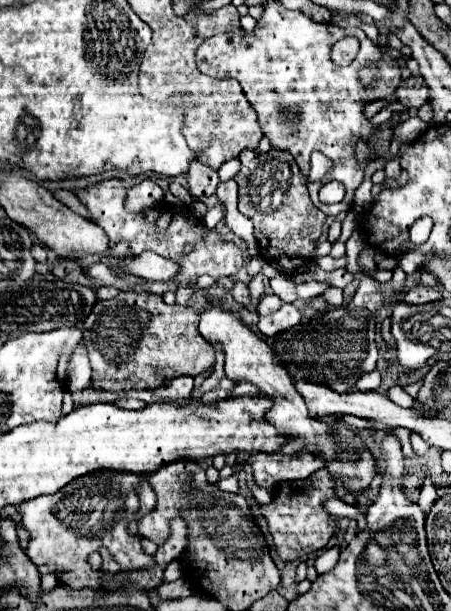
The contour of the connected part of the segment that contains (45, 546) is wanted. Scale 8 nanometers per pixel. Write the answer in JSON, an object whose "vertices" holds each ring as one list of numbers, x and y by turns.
{"vertices":[[91,473,91,475,83,475,75,481,69,483,69,489,61,489,53,495,43,495,31,501,25,501,19,505,21,513,23,513,23,527,31,533,31,541,29,541,29,549,27,555,29,559,41,567,41,565,53,565,57,579,61,583,67,583,73,589,83,589,83,587,95,587,95,589,103,589,103,571,93,571,87,563,89,553,99,551,101,547,107,547,113,557,117,559,117,563,123,567,125,575,131,571,139,571,139,569,149,569,155,565,155,559,151,555,145,555,141,549,141,541,139,537,131,537,127,531,127,525,131,523,131,519,135,519,135,513,139,509,139,497,135,493,135,487,141,483,141,475,133,475,133,473]]}

